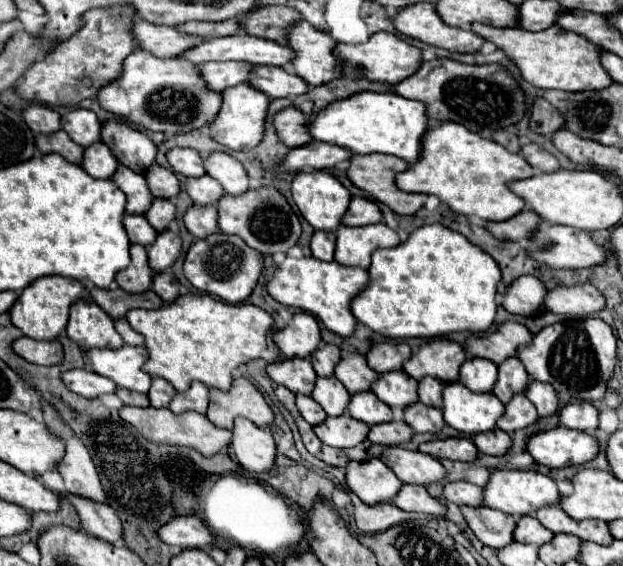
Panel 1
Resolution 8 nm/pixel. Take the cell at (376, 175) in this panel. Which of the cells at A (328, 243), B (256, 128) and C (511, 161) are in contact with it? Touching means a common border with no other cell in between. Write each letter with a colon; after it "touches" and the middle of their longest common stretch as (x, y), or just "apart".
A: apart
B: apart
C: touches (402, 189)

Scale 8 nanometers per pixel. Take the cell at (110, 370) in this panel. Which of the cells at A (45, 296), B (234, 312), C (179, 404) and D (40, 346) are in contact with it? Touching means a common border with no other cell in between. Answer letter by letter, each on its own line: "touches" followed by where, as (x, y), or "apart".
A: apart
B: touches (146, 361)
C: apart
D: apart

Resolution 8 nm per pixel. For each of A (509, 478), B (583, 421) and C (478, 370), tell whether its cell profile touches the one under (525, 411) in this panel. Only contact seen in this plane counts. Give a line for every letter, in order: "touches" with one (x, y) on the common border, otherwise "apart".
A: apart
B: apart
C: apart

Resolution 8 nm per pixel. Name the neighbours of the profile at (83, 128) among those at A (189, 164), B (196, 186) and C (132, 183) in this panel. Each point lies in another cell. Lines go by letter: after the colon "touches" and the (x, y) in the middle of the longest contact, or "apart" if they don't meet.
A: apart
B: apart
C: apart

